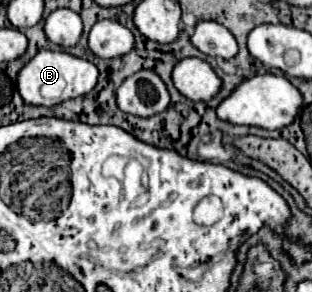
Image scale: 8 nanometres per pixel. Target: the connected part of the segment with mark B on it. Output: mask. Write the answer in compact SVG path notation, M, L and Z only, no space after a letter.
M40 49L18 73L18 91L28 105L44 105L54 107L66 99L74 99L86 95L94 89L98 79L98 69L94 63L74 57L64 51Z

